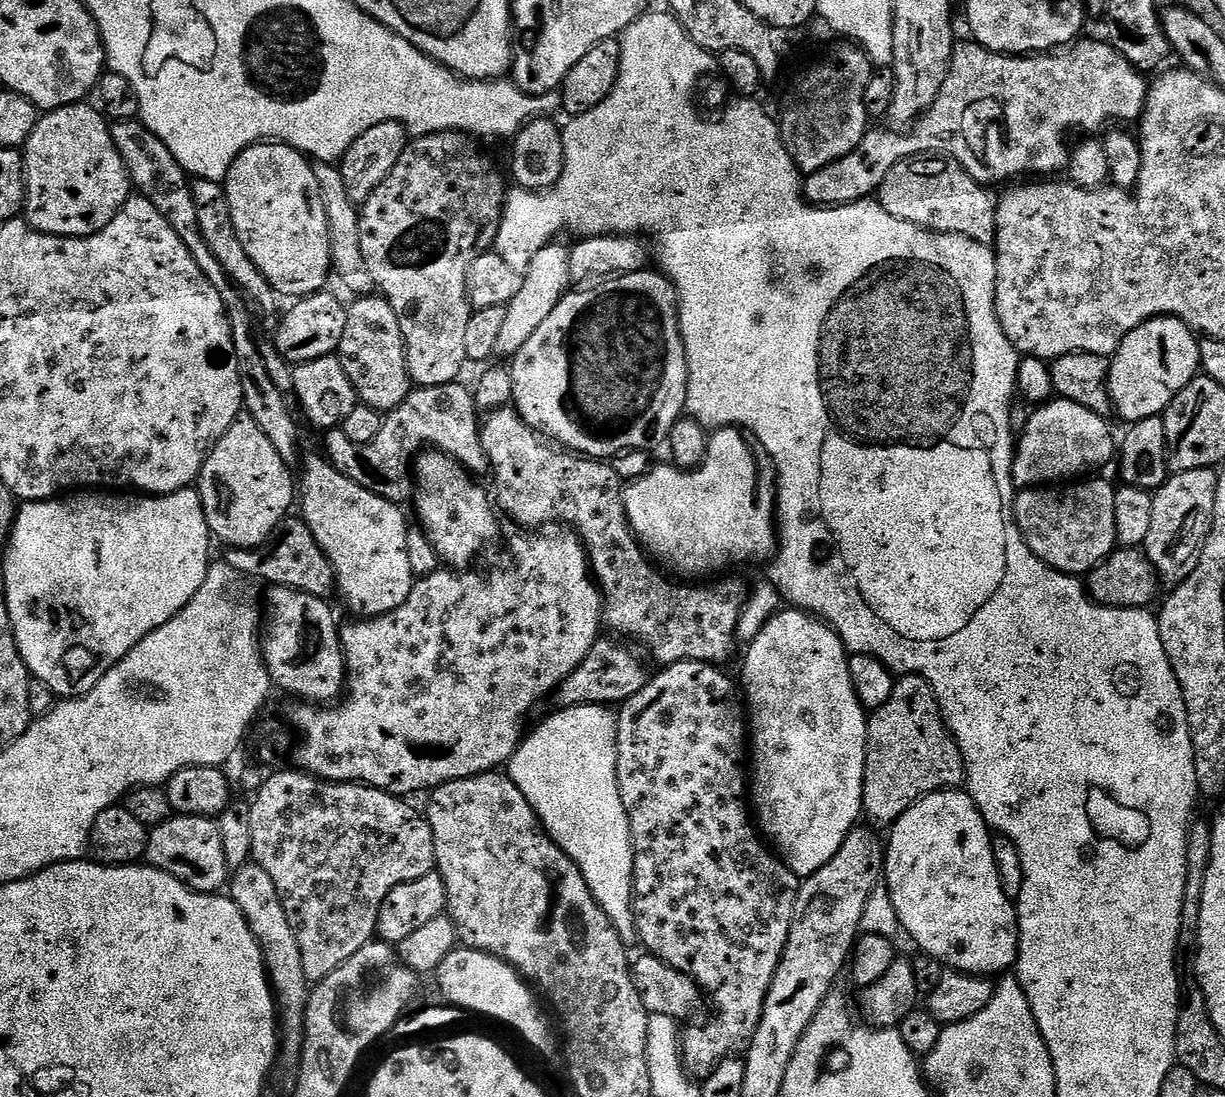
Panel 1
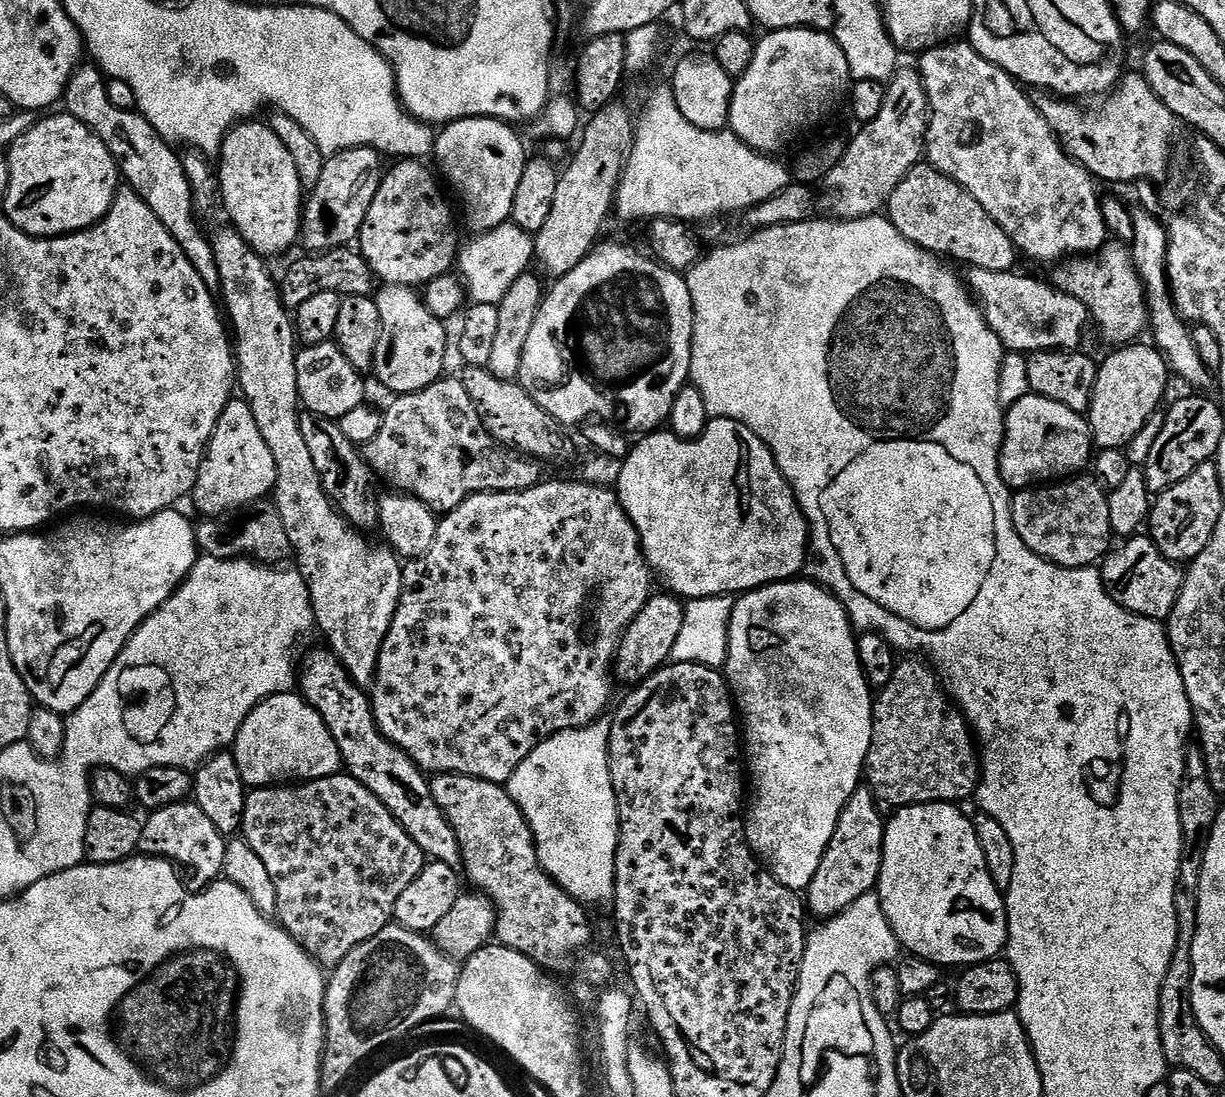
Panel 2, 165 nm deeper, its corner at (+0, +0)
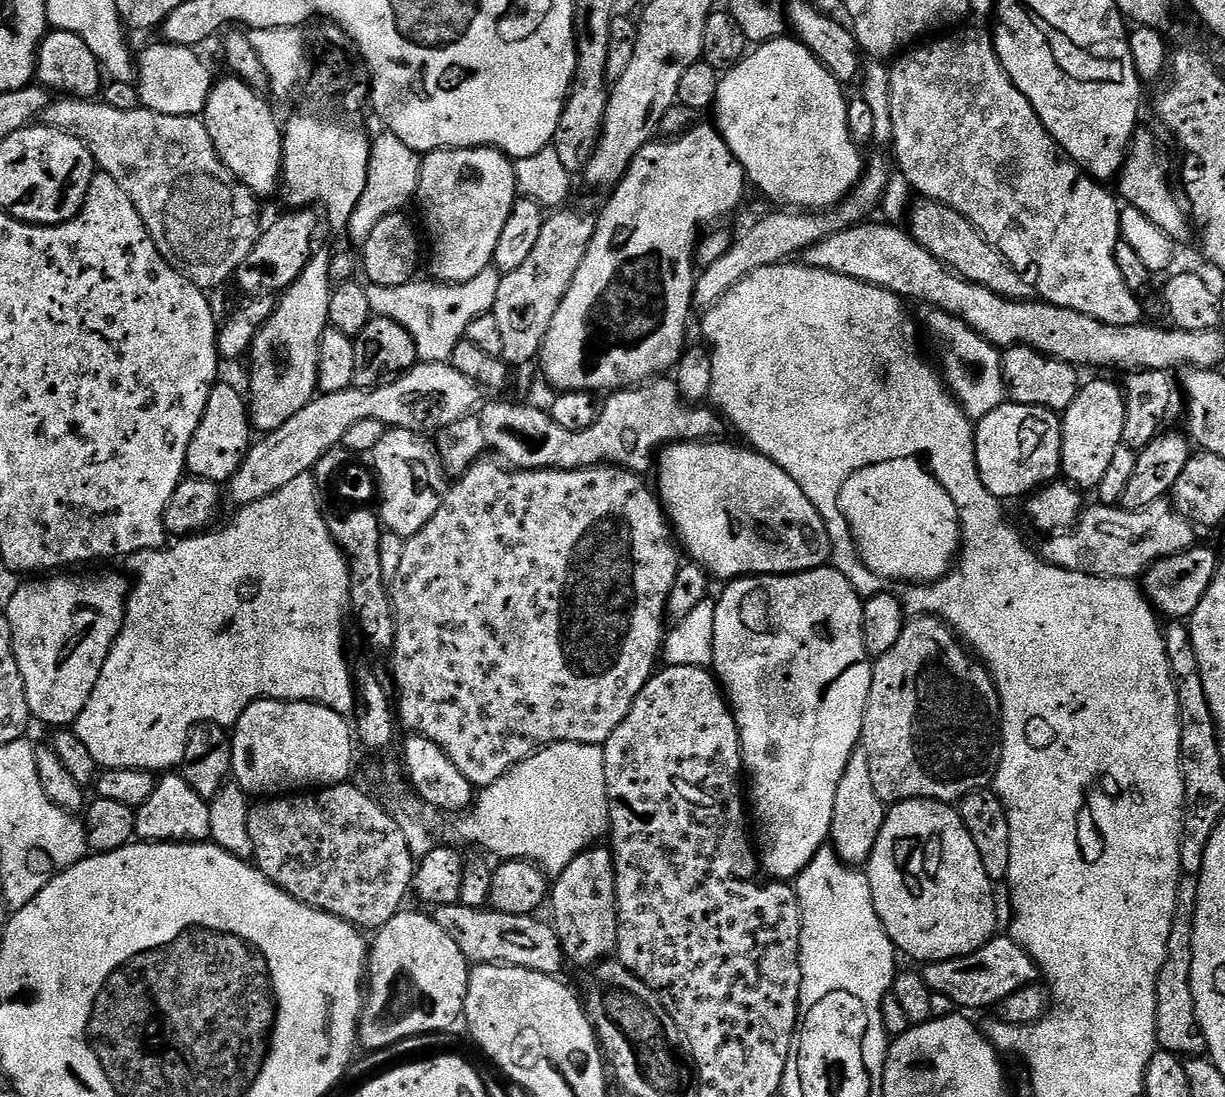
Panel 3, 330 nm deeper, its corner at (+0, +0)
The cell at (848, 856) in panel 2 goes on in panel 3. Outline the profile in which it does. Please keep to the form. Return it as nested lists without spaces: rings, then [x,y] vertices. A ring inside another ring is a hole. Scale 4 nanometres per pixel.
[[[858,750],[846,766],[842,782],[838,782],[838,794],[834,798],[834,818],[830,826],[830,846],[843,864],[867,865],[874,844],[878,842],[878,834],[882,834],[885,815],[885,802],[878,798],[874,782],[870,778],[870,758],[866,758],[863,750]]]

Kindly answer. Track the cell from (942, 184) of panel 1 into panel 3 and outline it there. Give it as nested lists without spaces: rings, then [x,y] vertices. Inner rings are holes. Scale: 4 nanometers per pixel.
[[[920,198],[911,205],[910,220],[911,216],[912,237],[957,276],[978,286],[986,286],[986,290],[992,290],[994,294],[1005,296],[1008,300],[1026,300],[1033,295],[1033,285],[1009,266],[1007,258],[965,216],[950,206],[941,204],[938,200]]]

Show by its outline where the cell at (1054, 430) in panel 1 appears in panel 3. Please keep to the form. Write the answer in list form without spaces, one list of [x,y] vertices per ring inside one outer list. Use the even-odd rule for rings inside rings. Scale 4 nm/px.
[[[1007,402],[988,412],[975,425],[976,462],[980,465],[980,477],[1001,502],[1009,502],[1015,496],[1021,498],[1051,484],[1061,475],[1064,430],[1062,420],[1050,408]]]

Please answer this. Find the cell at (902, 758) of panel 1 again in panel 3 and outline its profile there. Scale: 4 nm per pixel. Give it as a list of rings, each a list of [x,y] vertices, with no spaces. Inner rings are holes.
[[[918,616],[909,619],[905,623],[902,630],[902,638],[898,638],[898,642],[894,642],[894,647],[888,650],[886,654],[882,654],[873,663],[872,666],[872,681],[870,682],[870,698],[866,702],[866,714],[864,715],[864,725],[862,726],[862,750],[866,754],[866,758],[870,758],[870,778],[874,782],[874,790],[878,794],[878,798],[882,798],[885,805],[891,806],[900,803],[902,800],[939,800],[941,802],[959,802],[964,797],[970,795],[972,792],[983,792],[993,787],[996,779],[996,771],[1000,765],[1000,699],[996,693],[996,684],[992,680],[992,675],[988,673],[988,669],[984,667],[983,663],[961,641],[958,639],[955,632],[944,623],[943,620],[936,619],[935,616]]]

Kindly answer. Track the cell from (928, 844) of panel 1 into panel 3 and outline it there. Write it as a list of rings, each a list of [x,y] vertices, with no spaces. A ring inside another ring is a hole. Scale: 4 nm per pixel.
[[[902,800],[898,804],[891,805],[884,818],[882,834],[878,834],[878,842],[874,844],[874,850],[868,859],[866,875],[870,882],[874,910],[878,910],[878,918],[886,930],[886,934],[903,955],[905,952],[906,955],[920,960],[919,962],[949,960],[978,950],[982,945],[987,944],[993,936],[997,935],[996,896],[992,893],[994,882],[986,874],[986,866],[982,866],[982,858],[978,854],[978,846],[974,846],[974,838],[970,838],[970,830],[966,830],[959,811],[951,803],[939,800]]]

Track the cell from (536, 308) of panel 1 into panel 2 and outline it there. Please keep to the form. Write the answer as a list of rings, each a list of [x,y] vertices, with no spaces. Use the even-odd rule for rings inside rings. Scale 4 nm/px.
[[[620,102],[607,104],[589,120],[592,121],[589,124],[587,121],[579,133],[580,145],[576,153],[571,153],[570,159],[563,165],[565,168],[560,172],[554,207],[546,217],[542,230],[534,236],[535,259],[544,263],[545,270],[552,278],[570,274],[570,270],[574,270],[574,266],[578,266],[596,247],[608,215],[613,215],[616,187],[620,185],[624,164],[632,150],[634,116]]]

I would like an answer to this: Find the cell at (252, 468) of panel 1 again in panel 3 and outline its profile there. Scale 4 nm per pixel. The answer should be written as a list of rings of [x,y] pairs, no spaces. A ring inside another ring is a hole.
[[[217,382],[202,414],[202,422],[188,447],[187,471],[197,480],[227,482],[239,470],[254,443],[254,429],[248,419],[248,402],[243,391],[232,384]]]

